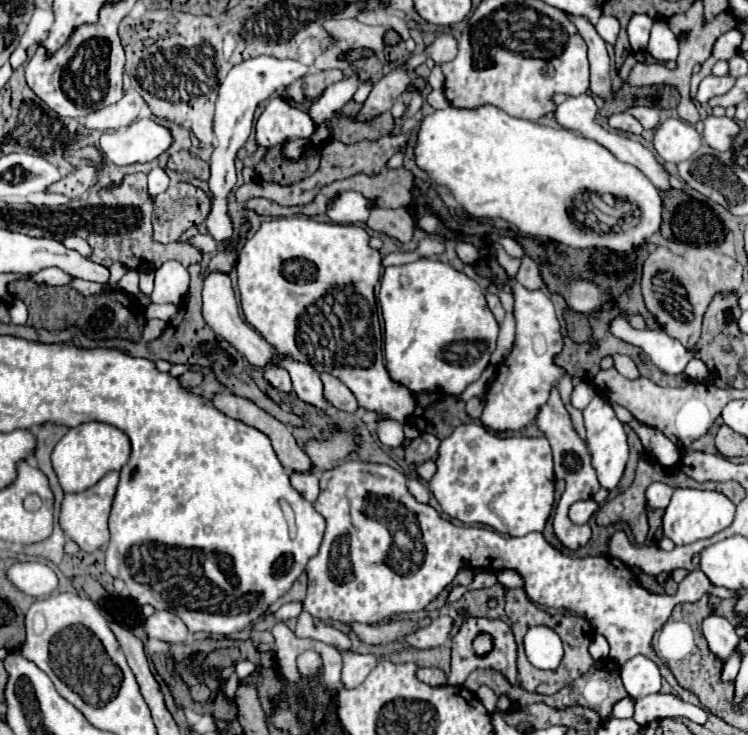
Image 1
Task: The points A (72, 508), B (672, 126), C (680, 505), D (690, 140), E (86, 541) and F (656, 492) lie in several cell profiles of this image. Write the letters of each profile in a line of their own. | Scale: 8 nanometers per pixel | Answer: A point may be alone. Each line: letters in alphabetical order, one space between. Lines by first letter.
A E
B D
C
F

